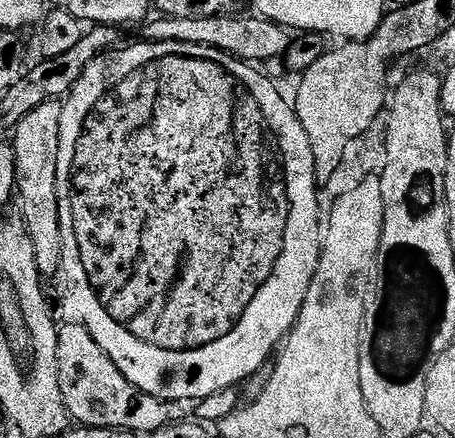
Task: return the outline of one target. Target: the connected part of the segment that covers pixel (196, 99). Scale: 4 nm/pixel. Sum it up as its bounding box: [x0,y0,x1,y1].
[58,42,322,402]

